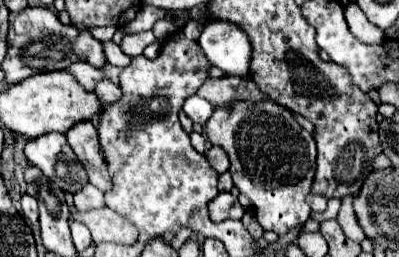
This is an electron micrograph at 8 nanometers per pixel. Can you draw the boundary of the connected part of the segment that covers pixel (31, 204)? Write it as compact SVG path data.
M23 194L21 204L23 204L23 214L25 214L31 222L37 224L37 200L35 200L33 196L29 196L29 194Z

